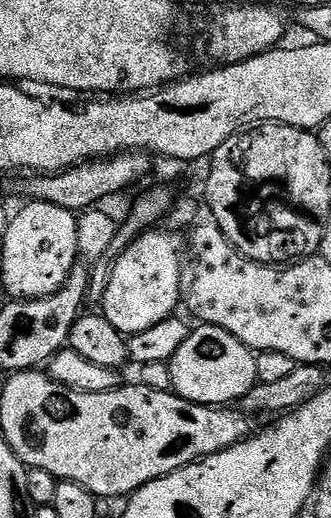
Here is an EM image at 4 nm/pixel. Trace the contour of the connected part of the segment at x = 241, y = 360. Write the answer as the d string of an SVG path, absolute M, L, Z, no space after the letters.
M199 323L197 327L191 331L188 338L184 338L184 346L180 346L180 350L176 350L176 354L168 362L172 374L174 395L183 396L184 399L191 400L193 404L209 404L211 406L230 406L233 405L233 400L234 403L241 401L242 396L248 394L248 390L252 390L252 386L258 383L257 355L247 344L240 342L240 338L228 334L228 330L220 330L220 326Z

